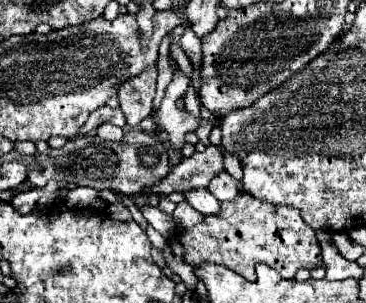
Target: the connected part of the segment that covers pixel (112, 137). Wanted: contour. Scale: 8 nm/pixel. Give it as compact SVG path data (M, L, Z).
M103 123L99 129L97 129L97 135L105 141L121 141L123 139L123 129L121 127L115 127L111 123Z

